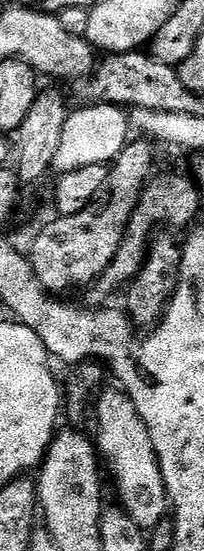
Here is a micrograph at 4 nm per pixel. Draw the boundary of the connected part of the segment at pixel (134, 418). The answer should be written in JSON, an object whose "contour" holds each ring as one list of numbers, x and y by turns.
{"contour":[[105,391,97,398,95,444,107,469,109,464,109,469,113,472,113,481,121,492,120,508,124,509,131,519,135,519,135,523,142,531,152,531,166,520,165,512,170,512,169,493,165,489,161,464,157,462,151,435,135,403,125,392,116,392]]}

